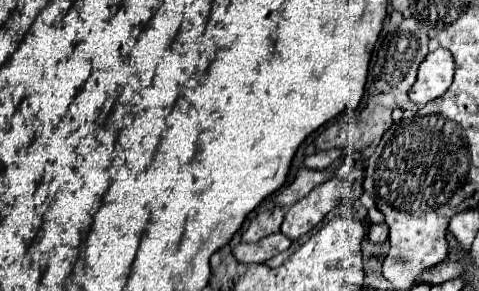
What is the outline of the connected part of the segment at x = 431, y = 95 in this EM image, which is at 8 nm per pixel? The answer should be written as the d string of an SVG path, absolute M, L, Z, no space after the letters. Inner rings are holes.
M438 47L436 51L428 53L428 57L420 63L418 79L410 89L410 101L426 105L428 101L444 95L452 85L454 77L454 59L448 49Z

